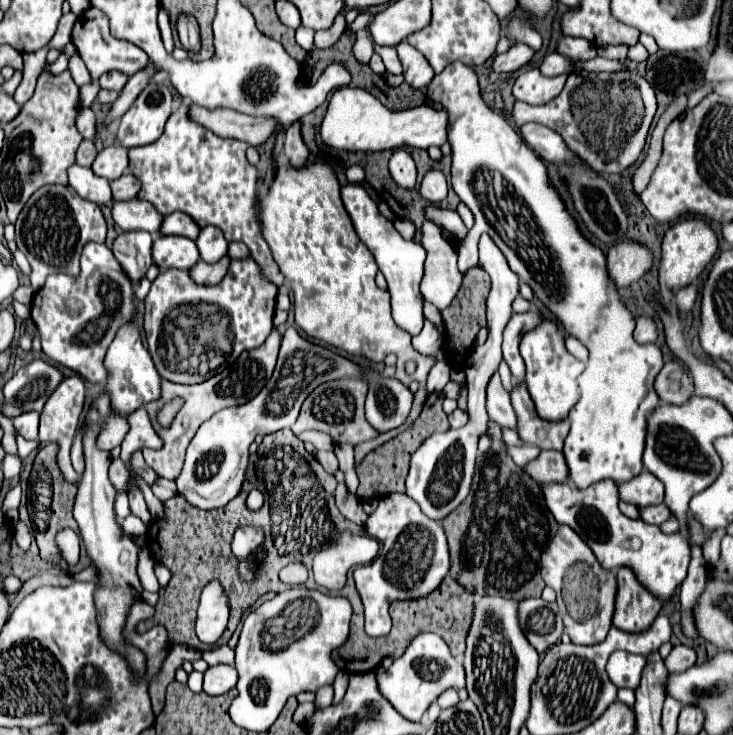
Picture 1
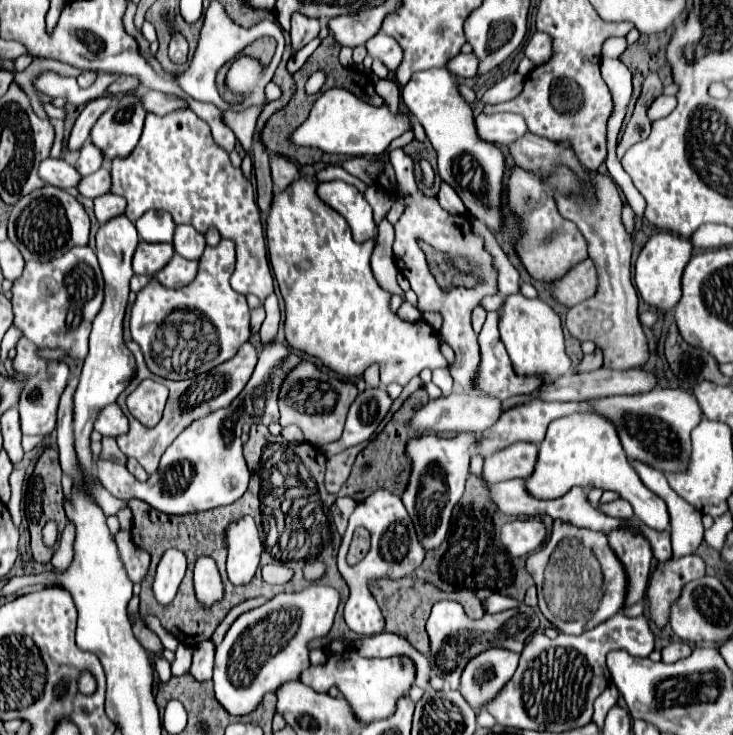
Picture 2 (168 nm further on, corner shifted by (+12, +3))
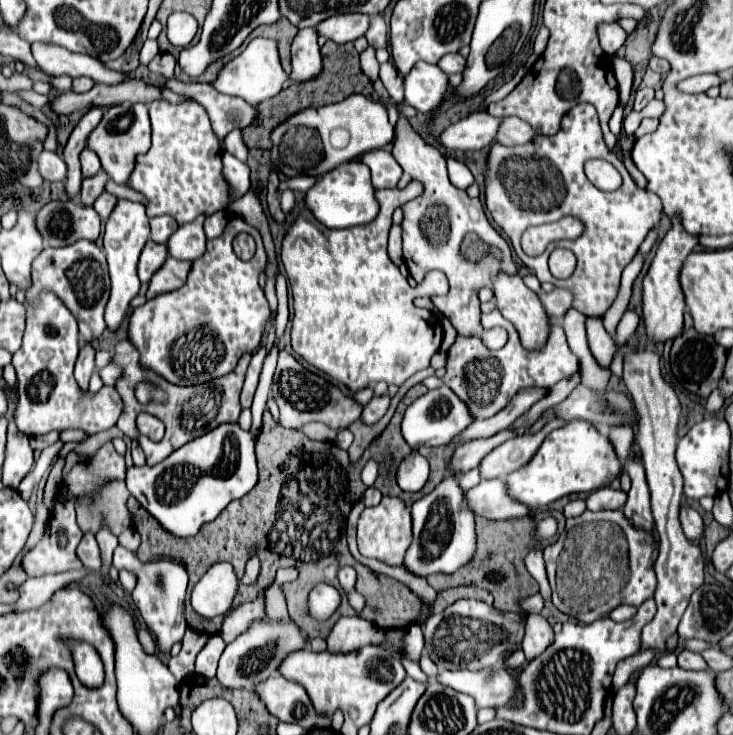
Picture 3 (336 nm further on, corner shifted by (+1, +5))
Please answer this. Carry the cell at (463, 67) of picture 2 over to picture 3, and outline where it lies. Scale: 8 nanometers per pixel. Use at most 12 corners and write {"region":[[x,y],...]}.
{"region":[[449,53],[439,61],[447,73],[463,73],[467,59],[459,53]]}

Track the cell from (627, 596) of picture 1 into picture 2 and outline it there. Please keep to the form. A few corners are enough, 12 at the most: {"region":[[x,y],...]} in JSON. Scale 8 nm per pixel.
{"region":[[628,527],[608,535],[628,573],[626,605],[642,601],[650,543]]}

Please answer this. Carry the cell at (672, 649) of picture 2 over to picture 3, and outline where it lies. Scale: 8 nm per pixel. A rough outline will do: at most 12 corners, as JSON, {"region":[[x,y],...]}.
{"region":[[679,651],[679,667],[701,671],[707,663],[699,653]]}

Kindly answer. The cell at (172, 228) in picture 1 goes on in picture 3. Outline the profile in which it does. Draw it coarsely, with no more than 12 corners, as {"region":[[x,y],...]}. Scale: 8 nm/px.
{"region":[[169,215],[151,219],[151,239],[165,243],[177,231]]}

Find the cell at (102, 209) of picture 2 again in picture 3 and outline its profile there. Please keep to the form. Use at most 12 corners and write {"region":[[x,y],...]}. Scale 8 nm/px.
{"region":[[101,193],[93,209],[105,221],[119,199],[111,193]]}

